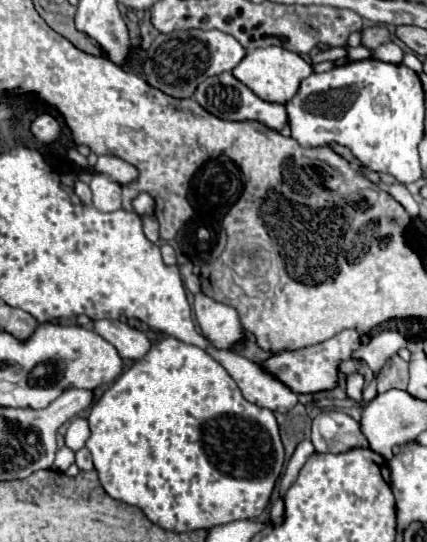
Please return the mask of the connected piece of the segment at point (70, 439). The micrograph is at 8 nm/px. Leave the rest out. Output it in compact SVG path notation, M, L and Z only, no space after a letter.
M75 418L65 432L65 446L71 448L73 452L77 452L85 446L89 436L91 436L91 430L87 424L87 418Z

